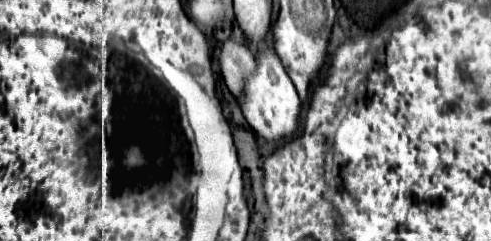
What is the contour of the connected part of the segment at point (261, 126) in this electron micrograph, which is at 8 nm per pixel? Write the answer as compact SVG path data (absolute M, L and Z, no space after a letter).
M267 49L267 51L257 55L257 69L247 79L241 109L243 109L243 115L245 115L247 123L251 125L251 129L267 141L285 139L299 129L301 101L299 101L299 95L295 91L295 85L289 81L289 75L285 73L275 51Z

